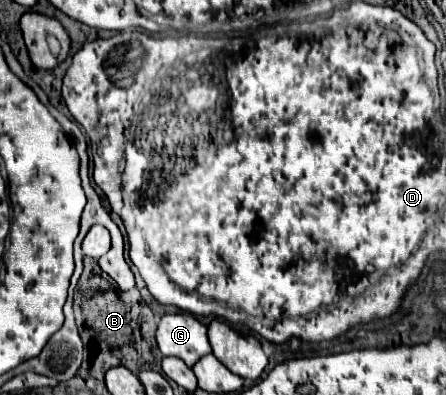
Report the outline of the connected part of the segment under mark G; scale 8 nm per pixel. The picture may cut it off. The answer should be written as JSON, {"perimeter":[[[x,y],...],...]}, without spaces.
{"perimeter":[[[166,314],[162,316],[156,342],[162,356],[176,356],[186,366],[194,366],[202,356],[210,354],[208,328],[200,324],[192,314]]]}

